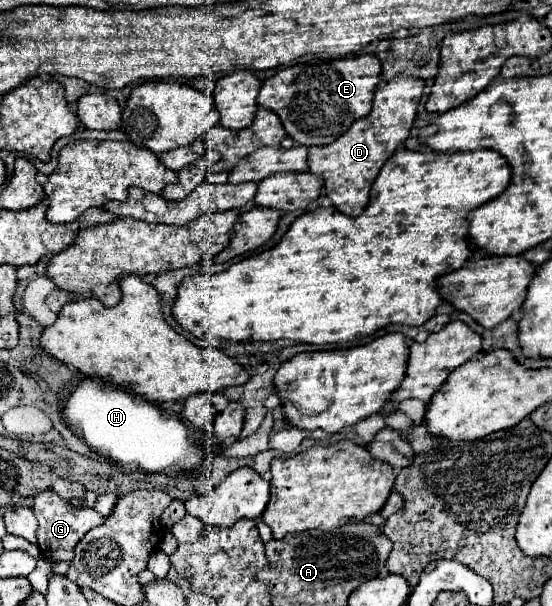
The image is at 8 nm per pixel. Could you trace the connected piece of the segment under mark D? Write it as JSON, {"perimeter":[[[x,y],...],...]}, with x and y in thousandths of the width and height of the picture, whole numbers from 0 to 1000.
{"perimeter":[[[732,122],[714,125],[703,139],[688,142],[678,152],[674,182],[667,191],[645,198],[630,211],[630,218],[623,218],[609,234],[580,244],[558,244],[562,284],[580,287],[587,294],[591,323],[605,333],[605,340],[616,350],[630,356],[649,356],[652,350],[659,350],[670,327],[670,310],[688,277],[743,224],[764,149],[764,129],[746,129]]]}

